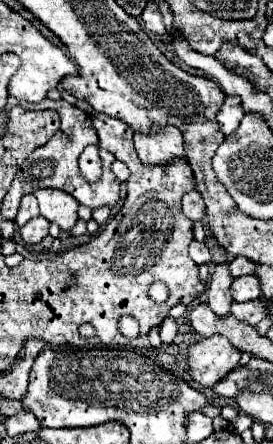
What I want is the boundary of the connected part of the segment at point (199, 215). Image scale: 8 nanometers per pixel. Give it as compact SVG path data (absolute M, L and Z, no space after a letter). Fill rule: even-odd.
M192 190L192 192L188 192L188 194L182 198L182 212L184 212L190 220L204 220L204 216L206 216L206 206L204 206L204 200L200 198L200 192L198 192L198 190Z

